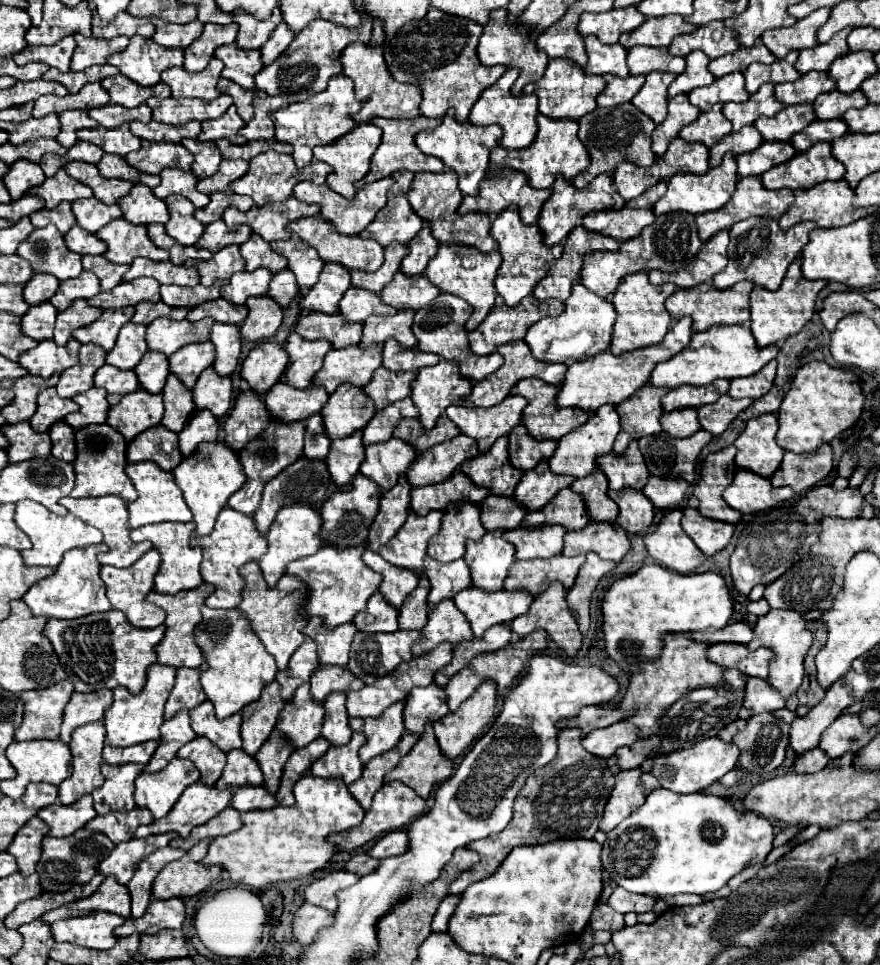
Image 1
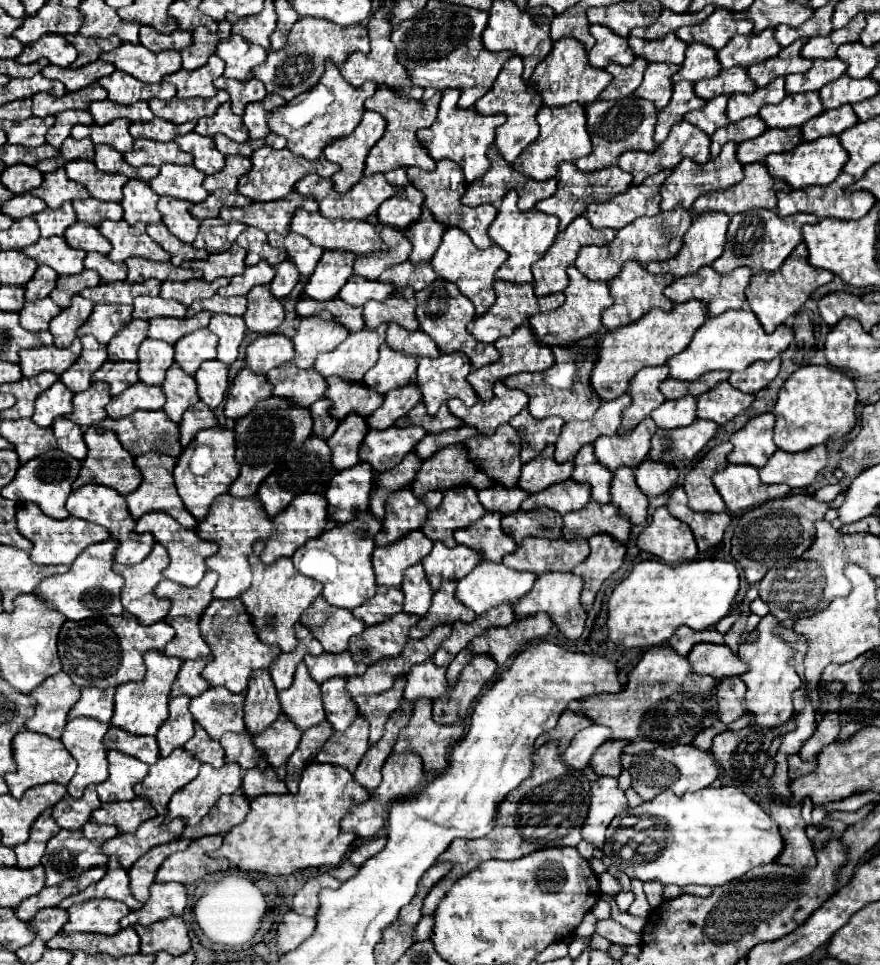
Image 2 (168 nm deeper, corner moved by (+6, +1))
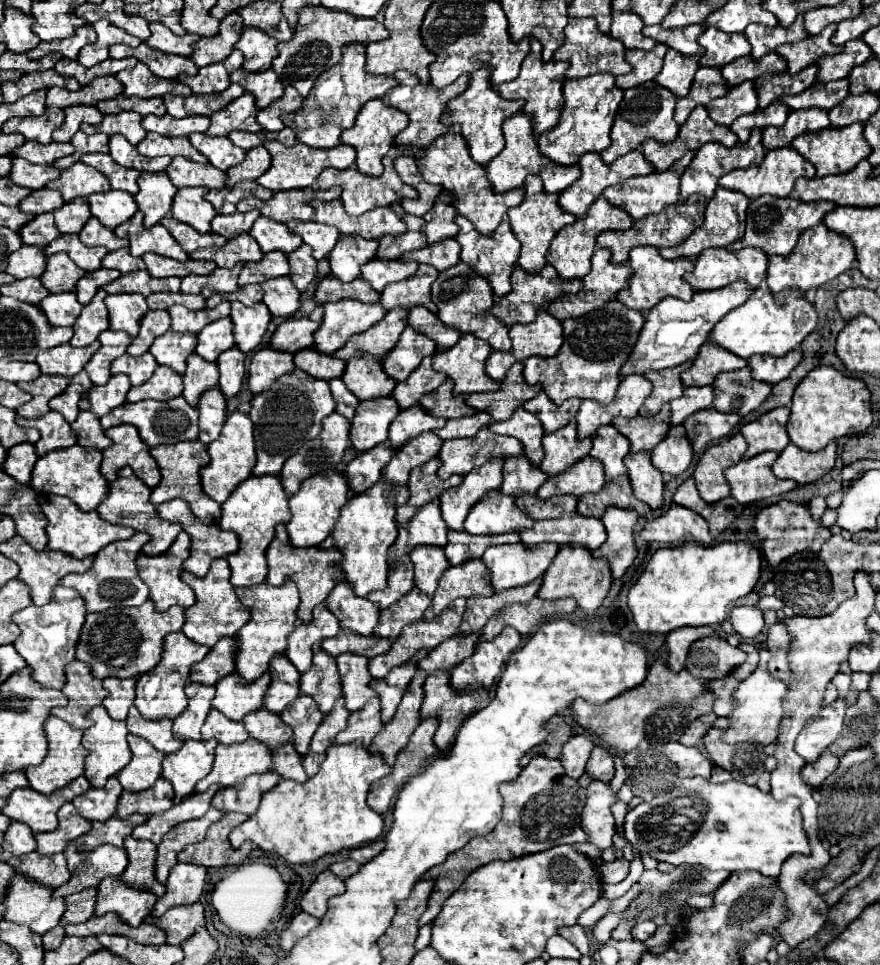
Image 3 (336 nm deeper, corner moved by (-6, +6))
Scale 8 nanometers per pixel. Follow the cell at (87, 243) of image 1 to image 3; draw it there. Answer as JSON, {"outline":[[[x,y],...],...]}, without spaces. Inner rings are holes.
{"outline":[[[94,216],[86,222],[86,226],[78,236],[86,246],[104,246],[108,250],[120,250],[128,246],[128,238],[118,238],[110,228],[102,226]]]}

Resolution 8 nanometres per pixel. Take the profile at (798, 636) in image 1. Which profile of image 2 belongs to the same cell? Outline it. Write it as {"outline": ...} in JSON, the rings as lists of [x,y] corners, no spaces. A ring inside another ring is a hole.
{"outline":[[[766,615],[760,619],[758,627],[754,629],[756,639],[740,643],[738,657],[748,665],[748,671],[742,675],[742,681],[746,683],[746,709],[748,713],[756,715],[756,725],[760,727],[778,727],[784,721],[788,721],[794,715],[792,709],[792,693],[802,685],[798,673],[790,665],[790,659],[794,657],[794,647],[784,641],[780,635],[774,633],[776,627],[782,627],[780,621],[774,615]]]}

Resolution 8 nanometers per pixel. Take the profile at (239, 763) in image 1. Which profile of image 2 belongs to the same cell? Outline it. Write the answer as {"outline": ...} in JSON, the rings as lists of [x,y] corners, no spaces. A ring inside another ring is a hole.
{"outline":[[[248,731],[242,733],[226,733],[224,739],[220,739],[220,745],[226,751],[226,763],[236,763],[240,769],[260,769],[264,771],[268,765],[262,757],[262,753],[254,747],[252,735]]]}

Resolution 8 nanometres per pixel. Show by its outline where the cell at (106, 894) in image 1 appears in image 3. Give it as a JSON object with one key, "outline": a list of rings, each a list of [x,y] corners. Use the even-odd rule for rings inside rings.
{"outline":[[[128,836],[124,846],[128,850],[130,864],[124,870],[124,874],[120,874],[120,878],[130,886],[148,888],[148,890],[152,890],[152,894],[162,896],[166,892],[166,888],[164,888],[164,884],[156,882],[156,872],[154,872],[156,844]]]}

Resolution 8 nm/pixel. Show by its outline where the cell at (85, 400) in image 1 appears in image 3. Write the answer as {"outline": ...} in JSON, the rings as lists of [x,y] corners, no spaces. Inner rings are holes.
{"outline":[[[116,374],[112,376],[106,384],[102,386],[94,386],[88,392],[82,394],[80,400],[80,408],[82,410],[90,410],[96,416],[104,416],[108,414],[112,408],[120,406],[126,402],[126,394],[130,390],[130,378],[124,374]]]}

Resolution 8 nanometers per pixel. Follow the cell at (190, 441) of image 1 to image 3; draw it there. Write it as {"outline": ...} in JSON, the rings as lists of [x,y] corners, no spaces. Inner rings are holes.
{"outline":[[[212,386],[204,390],[198,402],[198,412],[200,412],[200,436],[204,444],[210,444],[220,436],[224,418],[226,418],[226,398],[220,394],[220,386]]]}

